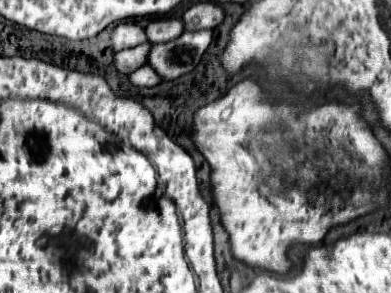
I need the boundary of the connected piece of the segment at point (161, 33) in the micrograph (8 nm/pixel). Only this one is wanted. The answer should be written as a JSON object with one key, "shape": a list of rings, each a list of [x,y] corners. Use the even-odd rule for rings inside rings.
{"shape":[[[171,18],[171,20],[153,20],[153,22],[147,24],[145,32],[147,32],[147,38],[149,38],[151,44],[167,42],[167,40],[173,40],[179,34],[183,34],[183,22],[177,20],[177,18]]]}

